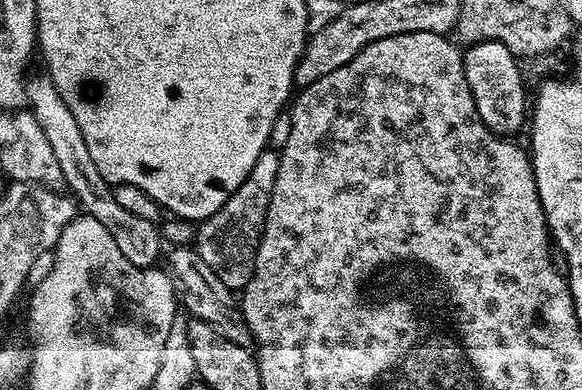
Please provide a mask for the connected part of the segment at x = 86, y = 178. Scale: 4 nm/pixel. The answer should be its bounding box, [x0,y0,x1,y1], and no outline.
[27,72,162,268]

